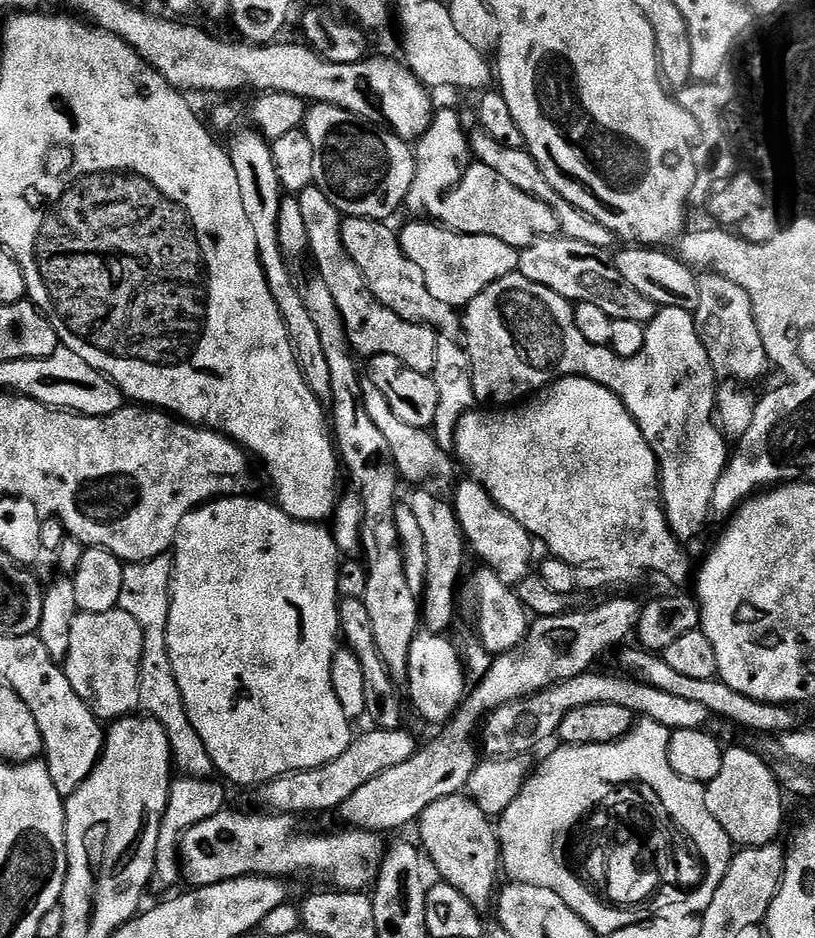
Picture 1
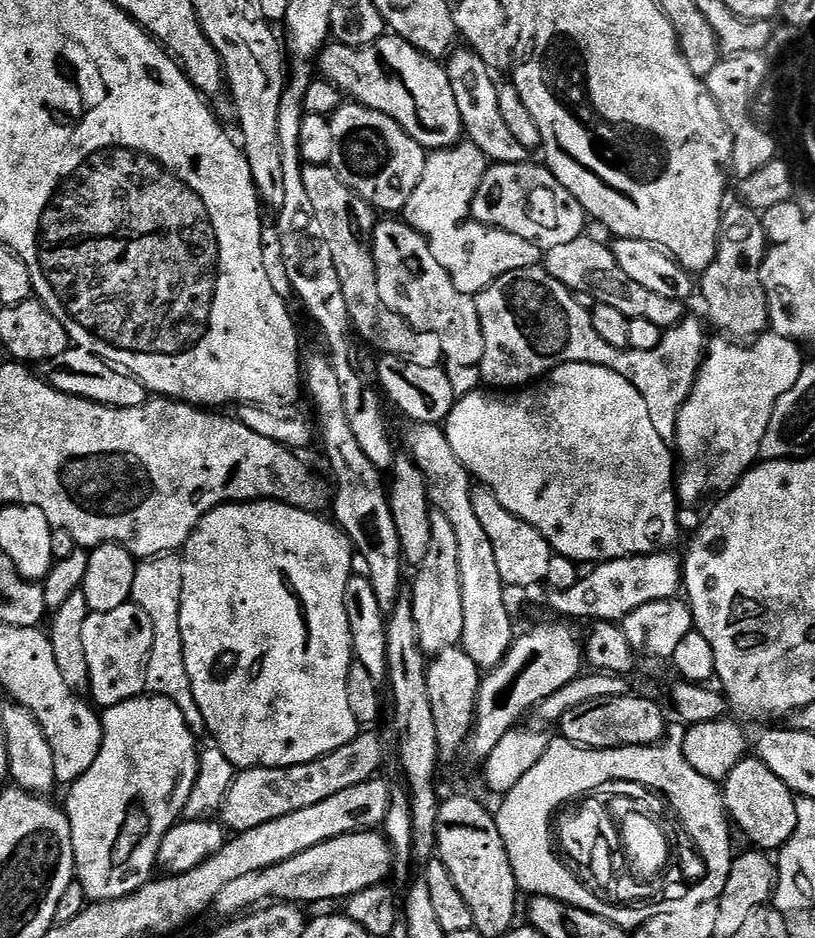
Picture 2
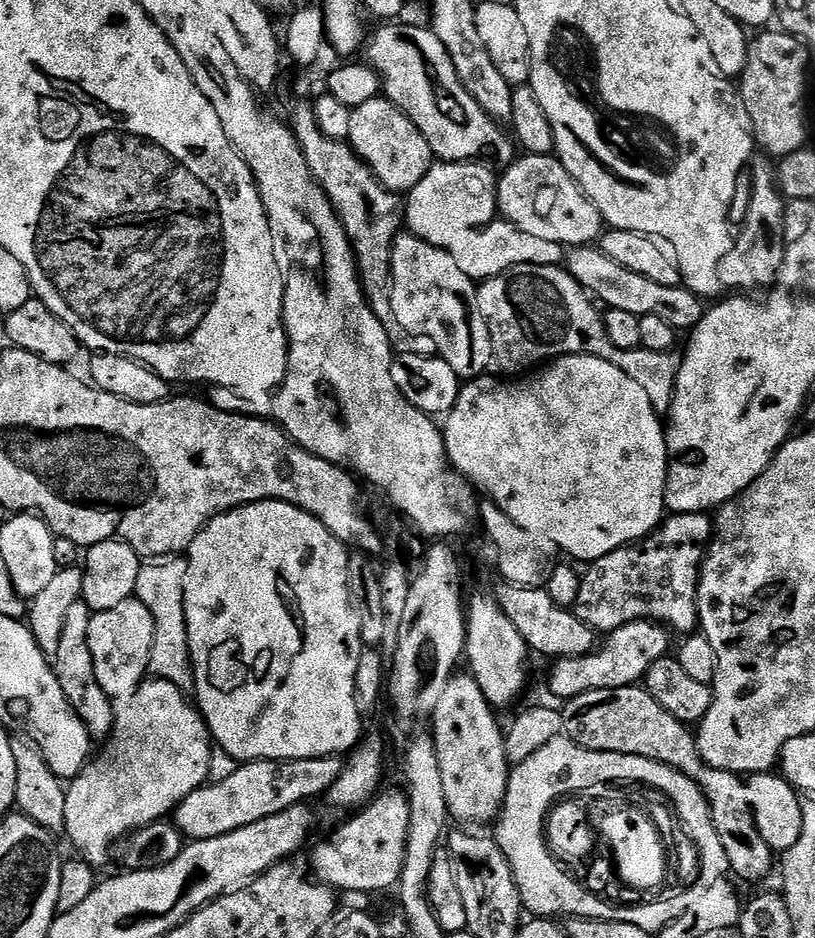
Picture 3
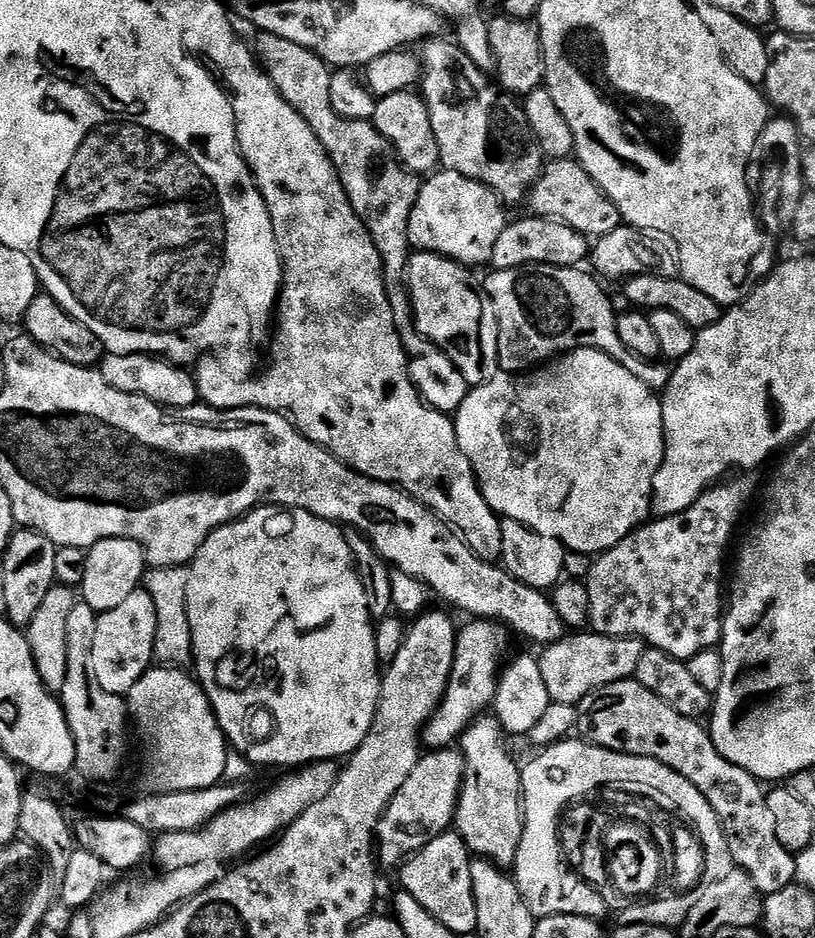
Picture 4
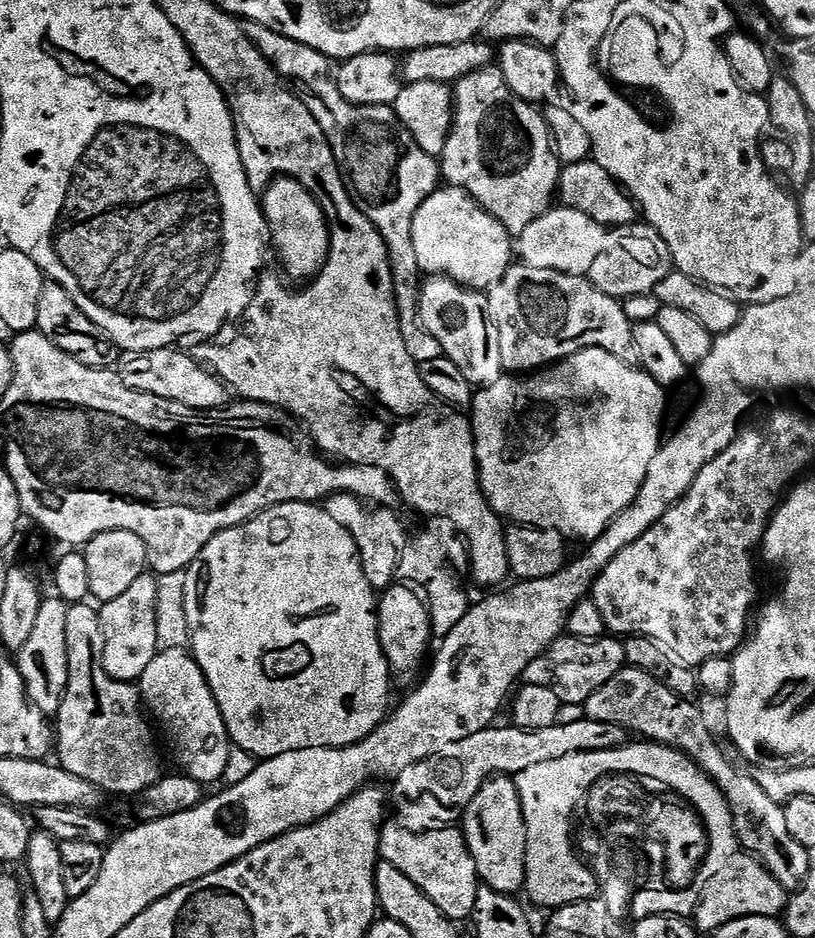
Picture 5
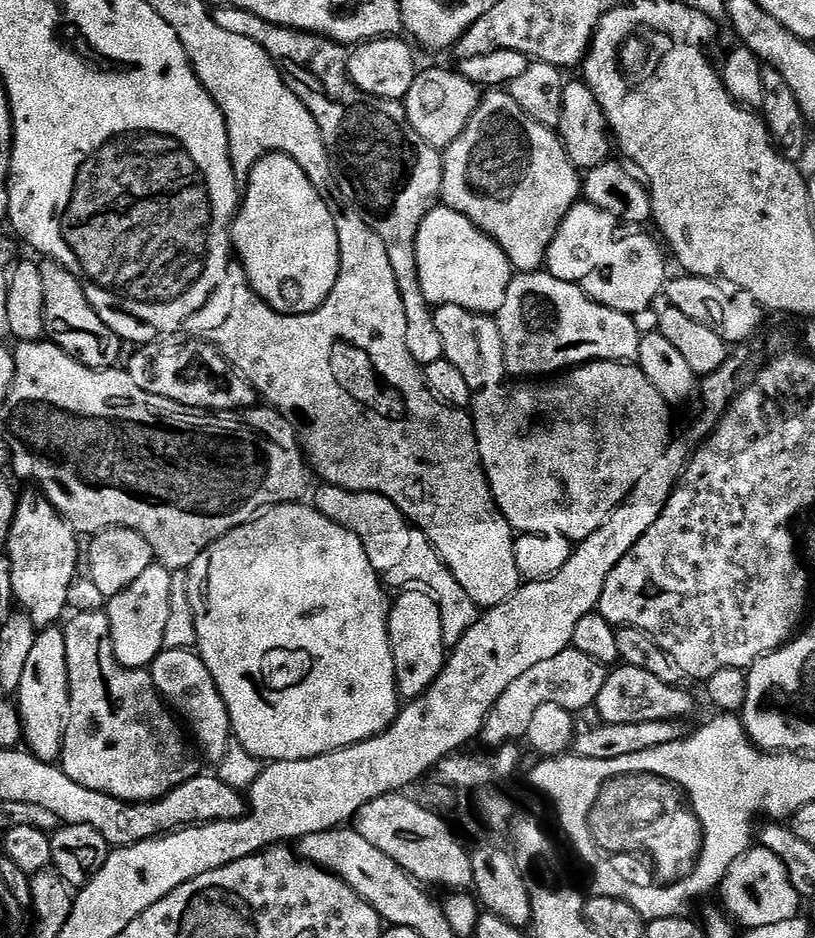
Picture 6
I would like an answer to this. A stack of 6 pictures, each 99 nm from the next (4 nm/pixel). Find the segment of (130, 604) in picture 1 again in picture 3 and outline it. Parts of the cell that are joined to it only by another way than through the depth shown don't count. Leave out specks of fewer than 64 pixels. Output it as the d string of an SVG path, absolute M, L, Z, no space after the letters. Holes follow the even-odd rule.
M156 558L151 562L141 563L134 596L143 602L146 610L150 610L154 617L154 646L150 650L149 673L157 680L165 680L178 686L182 693L192 694L196 691L196 672L192 668L184 605L187 573L188 561L184 558Z

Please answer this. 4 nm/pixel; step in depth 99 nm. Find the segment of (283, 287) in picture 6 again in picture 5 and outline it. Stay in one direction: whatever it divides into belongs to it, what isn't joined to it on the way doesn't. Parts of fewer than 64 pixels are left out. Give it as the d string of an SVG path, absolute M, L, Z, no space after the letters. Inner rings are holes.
M277 177L271 181L260 201L271 245L276 248L287 274L299 282L311 279L329 252L329 232L324 212L297 180L288 177Z

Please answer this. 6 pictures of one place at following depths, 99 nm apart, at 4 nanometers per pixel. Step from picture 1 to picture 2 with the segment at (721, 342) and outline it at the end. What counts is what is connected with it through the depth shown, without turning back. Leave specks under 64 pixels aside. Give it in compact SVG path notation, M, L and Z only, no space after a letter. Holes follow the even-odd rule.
M750 207L741 209L733 224L723 225L722 235L716 245L716 257L699 277L698 288L704 291L704 304L708 307L713 326L721 328L724 331L721 333L744 342L767 333L770 328L767 294L759 278L770 241L761 217Z

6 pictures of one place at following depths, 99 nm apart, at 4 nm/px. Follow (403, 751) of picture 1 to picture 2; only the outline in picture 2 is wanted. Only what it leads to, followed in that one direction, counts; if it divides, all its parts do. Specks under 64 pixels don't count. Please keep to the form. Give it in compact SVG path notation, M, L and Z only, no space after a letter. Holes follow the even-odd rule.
M360 730L354 739L346 742L346 746L338 746L338 750L314 762L285 768L245 768L235 773L232 785L224 796L224 803L218 809L219 823L233 833L254 830L254 826L262 826L262 822L286 818L286 814L314 806L349 786L358 786L358 782L373 779L383 764L383 742L372 730Z

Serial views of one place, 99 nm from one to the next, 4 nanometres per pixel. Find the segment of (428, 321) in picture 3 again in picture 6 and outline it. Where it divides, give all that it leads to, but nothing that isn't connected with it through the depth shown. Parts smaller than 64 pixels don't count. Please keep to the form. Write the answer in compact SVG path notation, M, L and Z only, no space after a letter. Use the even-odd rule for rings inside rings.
M454 304L439 305L435 309L435 325L442 336L445 359L458 367L468 388L474 392L491 384L505 381L505 350L500 327L493 317Z

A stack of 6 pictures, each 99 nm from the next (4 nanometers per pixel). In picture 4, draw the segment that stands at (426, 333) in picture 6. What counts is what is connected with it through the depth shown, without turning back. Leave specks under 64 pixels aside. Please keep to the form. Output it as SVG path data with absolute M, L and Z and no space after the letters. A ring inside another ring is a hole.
M260 32L257 37L254 55L260 61L260 67L270 82L274 82L278 94L282 94L282 98L286 98L286 102L290 102L290 106L294 106L294 110L306 118L310 130L314 130L318 142L328 151L330 162L336 167L352 209L368 228L384 267L384 285L394 314L394 326L404 344L404 351L409 357L430 354L434 345L420 335L413 323L412 302L405 283L410 255L408 227L410 214L418 202L421 177L400 163L391 142L376 129L371 119L351 120L334 112L330 104L333 73L322 58L286 38L278 38L278 34Z

